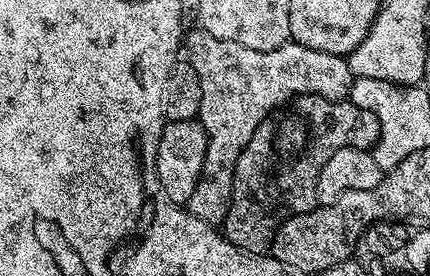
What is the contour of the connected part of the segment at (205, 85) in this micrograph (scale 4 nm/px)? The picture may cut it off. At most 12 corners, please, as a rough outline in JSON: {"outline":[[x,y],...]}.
{"outline":[[194,28],[204,168],[188,209],[222,224],[234,165],[271,112],[345,99],[343,55],[244,48]]}

